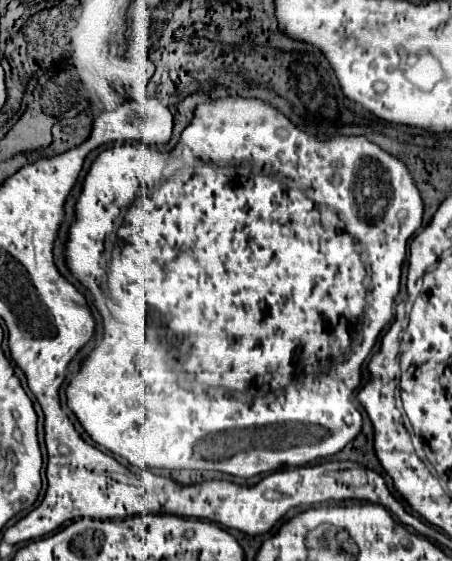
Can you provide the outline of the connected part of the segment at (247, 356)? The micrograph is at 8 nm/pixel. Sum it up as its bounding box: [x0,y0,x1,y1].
[66,96,422,479]

